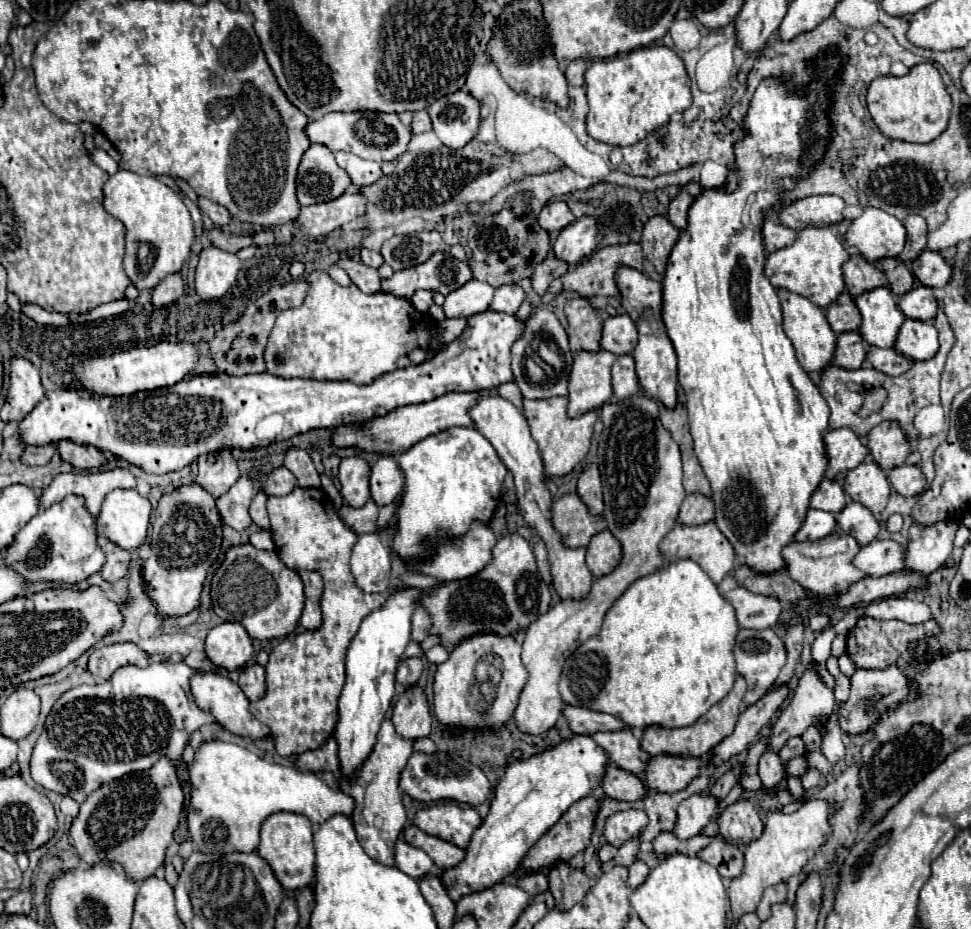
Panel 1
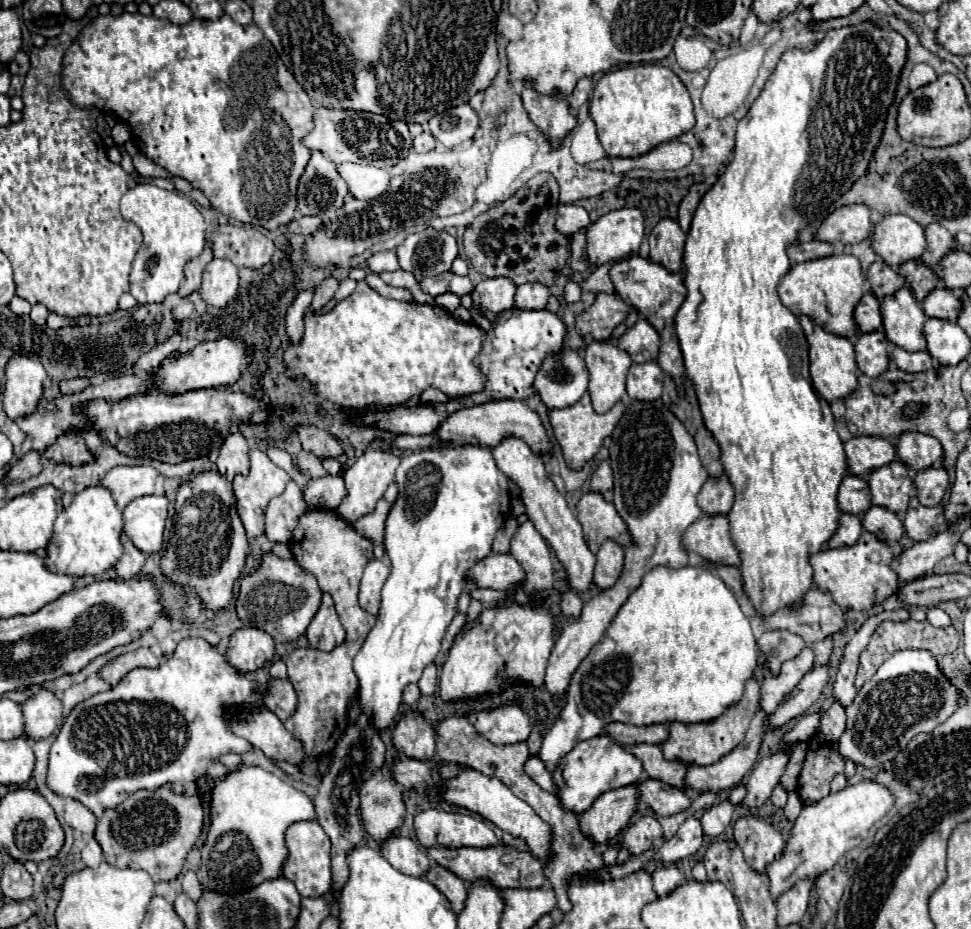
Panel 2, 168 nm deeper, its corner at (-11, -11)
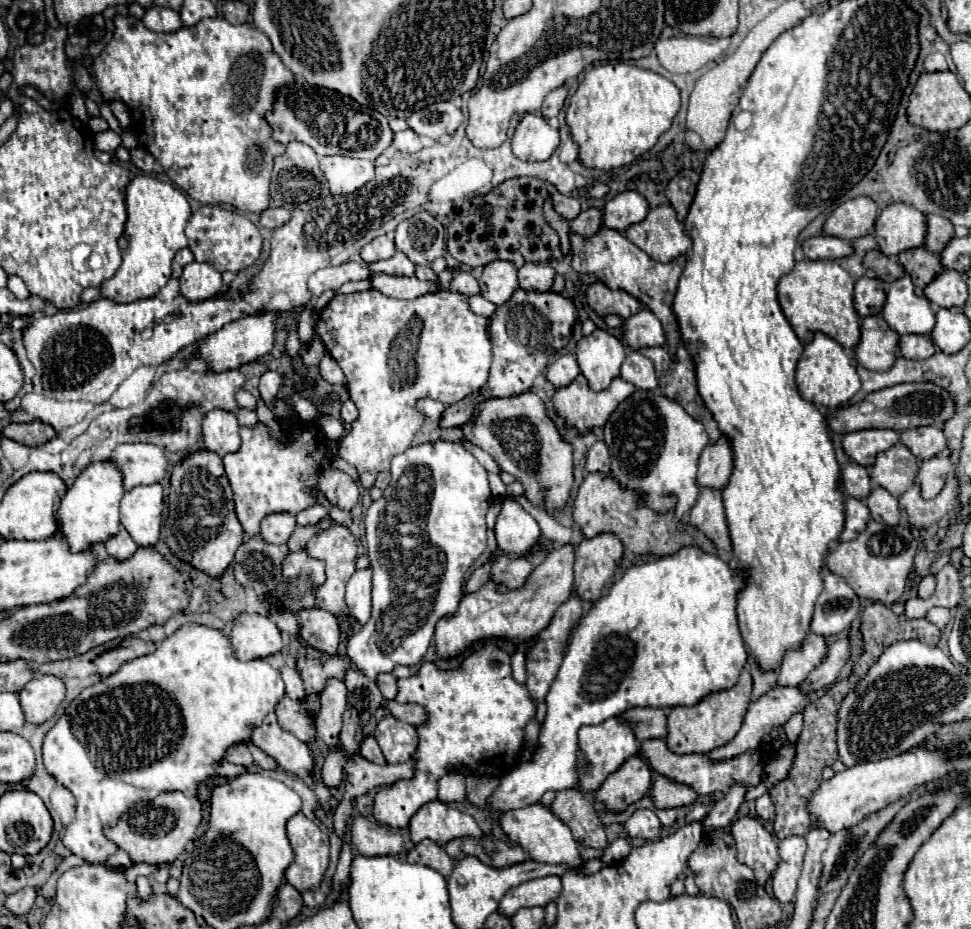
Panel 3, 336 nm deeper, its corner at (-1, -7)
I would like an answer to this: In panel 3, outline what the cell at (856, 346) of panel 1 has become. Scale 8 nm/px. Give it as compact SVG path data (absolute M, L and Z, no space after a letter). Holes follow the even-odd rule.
M880 316L864 318L860 332L860 342L854 348L856 362L868 370L888 370L896 360L898 334L892 332Z

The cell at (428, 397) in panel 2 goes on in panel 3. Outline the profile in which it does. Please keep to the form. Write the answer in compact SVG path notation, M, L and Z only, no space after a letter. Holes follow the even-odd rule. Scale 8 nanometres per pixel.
M420 398L420 400L416 402L416 408L418 408L426 418L438 420L446 406L444 406L442 402L438 402L438 400L432 400L432 398Z

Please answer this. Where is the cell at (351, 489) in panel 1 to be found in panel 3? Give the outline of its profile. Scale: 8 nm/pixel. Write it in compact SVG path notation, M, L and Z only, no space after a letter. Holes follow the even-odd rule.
M444 270L438 276L440 290L414 300L396 300L378 290L336 294L318 316L314 334L342 368L350 398L360 412L338 454L358 470L362 488L372 488L378 472L388 470L390 460L410 448L424 420L414 408L418 398L428 396L450 406L478 392L488 380L492 362L488 318L472 314L466 296L448 290L454 274L458 270Z

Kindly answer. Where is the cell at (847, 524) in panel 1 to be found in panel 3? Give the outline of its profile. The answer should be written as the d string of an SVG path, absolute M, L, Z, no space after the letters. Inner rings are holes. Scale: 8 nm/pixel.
M874 486L872 494L866 498L866 506L870 508L872 520L878 520L880 524L890 524L890 526L898 524L898 518L900 518L898 500L890 496L884 488Z

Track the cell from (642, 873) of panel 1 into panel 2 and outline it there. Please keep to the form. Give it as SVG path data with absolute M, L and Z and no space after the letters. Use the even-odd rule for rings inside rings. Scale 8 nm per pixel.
M660 866L658 870L654 870L652 878L654 878L654 890L660 898L668 896L684 882L684 876L676 866Z

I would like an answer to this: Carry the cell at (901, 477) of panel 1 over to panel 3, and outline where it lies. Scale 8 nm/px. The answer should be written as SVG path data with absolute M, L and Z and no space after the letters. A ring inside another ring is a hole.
M944 454L944 458L934 456L934 458L922 462L916 480L920 484L920 492L922 492L924 500L932 500L942 490L948 472L950 472L950 458L946 454Z

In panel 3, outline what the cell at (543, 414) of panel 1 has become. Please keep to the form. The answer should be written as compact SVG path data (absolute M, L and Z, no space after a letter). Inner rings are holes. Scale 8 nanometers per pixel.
M580 374L570 386L556 390L556 394L552 396L552 406L554 406L554 412L564 418L564 424L566 426L576 428L578 434L584 436L584 434L588 434L594 428L602 428L606 424L606 420L610 418L610 414L614 412L614 408L622 400L626 400L632 392L634 392L634 386L630 382L624 382L622 378L614 378L612 384L606 390L602 390L602 392L592 392L588 388L586 378Z

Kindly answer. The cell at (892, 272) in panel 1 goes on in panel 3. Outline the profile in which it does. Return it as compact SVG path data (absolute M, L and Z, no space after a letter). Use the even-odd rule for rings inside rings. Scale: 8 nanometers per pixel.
M912 248L906 252L898 254L898 262L902 264L902 268L906 270L906 274L914 280L914 292L918 292L918 296L922 294L924 286L942 272L942 264L938 260L938 256L930 254L926 248Z

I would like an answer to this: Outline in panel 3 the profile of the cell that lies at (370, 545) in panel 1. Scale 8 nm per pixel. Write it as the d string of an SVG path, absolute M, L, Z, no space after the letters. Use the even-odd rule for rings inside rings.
M362 568L356 570L346 584L346 606L360 624L366 624L370 618L370 582L370 568Z

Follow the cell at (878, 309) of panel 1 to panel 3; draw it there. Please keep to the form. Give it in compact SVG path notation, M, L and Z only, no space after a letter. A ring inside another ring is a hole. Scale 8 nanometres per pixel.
M908 274L888 286L882 318L886 320L888 328L898 332L900 336L930 336L936 322L930 302L924 296L914 294L914 286Z

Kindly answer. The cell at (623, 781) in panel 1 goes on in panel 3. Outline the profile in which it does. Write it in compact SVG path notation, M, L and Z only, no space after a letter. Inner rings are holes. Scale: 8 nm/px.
M654 776L650 798L652 798L654 806L662 810L662 808L690 806L698 798L698 794L686 784L678 784L664 776Z

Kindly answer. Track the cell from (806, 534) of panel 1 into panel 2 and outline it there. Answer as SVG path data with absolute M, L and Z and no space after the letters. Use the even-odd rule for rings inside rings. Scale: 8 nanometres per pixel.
M844 512L840 516L840 526L836 530L836 534L832 536L832 540L828 542L828 548L844 548L844 546L854 546L860 538L860 534L864 532L862 528L862 520L856 514L848 514Z

